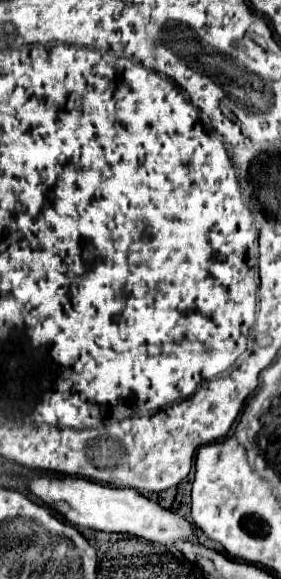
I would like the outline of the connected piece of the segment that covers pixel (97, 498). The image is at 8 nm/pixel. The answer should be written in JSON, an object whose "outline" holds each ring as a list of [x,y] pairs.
{"outline":[[[37,476],[29,482],[29,490],[73,526],[105,532],[125,532],[165,546],[171,546],[179,540],[191,540],[193,544],[199,544],[199,538],[189,520],[185,520],[173,510],[159,506],[157,502],[145,498],[133,488],[113,488],[83,478],[59,480],[59,476]]]}

